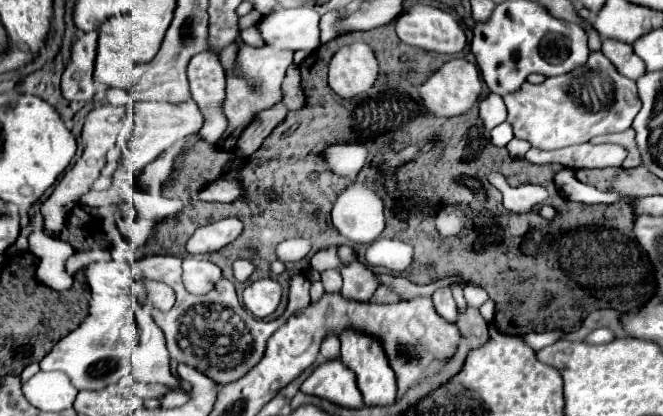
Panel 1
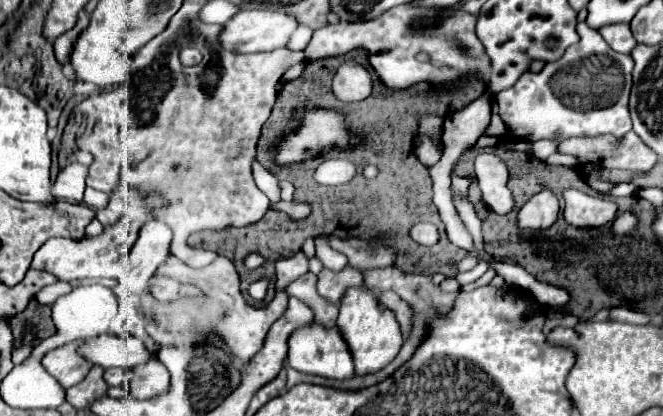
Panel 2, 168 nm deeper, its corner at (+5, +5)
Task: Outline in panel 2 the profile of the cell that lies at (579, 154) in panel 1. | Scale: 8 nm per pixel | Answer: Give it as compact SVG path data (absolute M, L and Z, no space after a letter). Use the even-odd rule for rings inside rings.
M537 140L537 142L531 144L531 154L535 158L539 158L539 160L545 160L551 154L557 154L559 152L557 146L559 146L557 140Z

